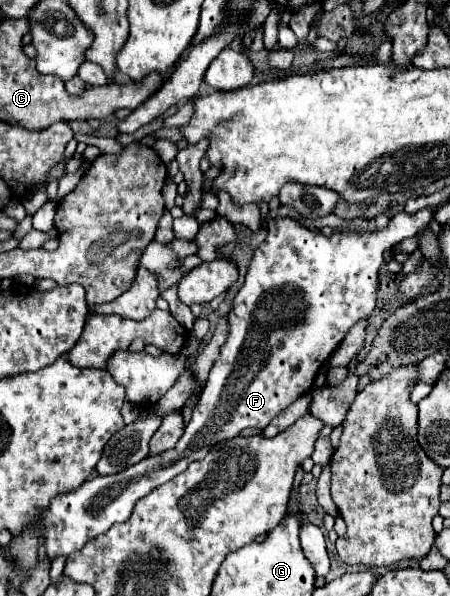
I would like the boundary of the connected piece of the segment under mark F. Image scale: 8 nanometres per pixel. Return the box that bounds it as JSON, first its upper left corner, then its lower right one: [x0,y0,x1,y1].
[43,209,433,559]

